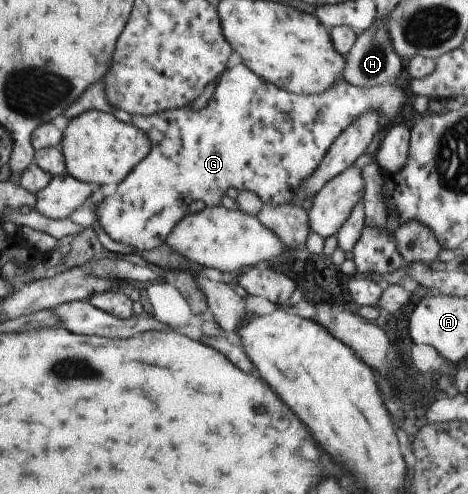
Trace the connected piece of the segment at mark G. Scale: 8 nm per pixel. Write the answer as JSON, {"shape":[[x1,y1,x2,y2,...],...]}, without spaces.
{"shape":[[242,63,231,67,231,69,225,69,220,75,220,79,216,84,216,90,211,95,208,100,208,104,199,110,191,110,189,103,183,105,183,107,177,107,177,109,169,109,169,111,163,111,163,113,153,113,153,115,131,115,131,124,137,129,141,129,145,133,149,143,151,143,149,154,143,157,129,173,127,176,117,185,115,189,115,194,110,197,104,197,102,201,96,203,97,205,97,219,99,226,103,231,103,239,106,244,121,243,121,245,127,245,131,247,133,251,147,251,153,247,157,247,161,243,164,243,169,235,169,231,175,227,175,223,179,223,183,217,187,214,189,205,193,204,193,201,202,201,205,207,215,207,219,205,221,196,225,195,226,190,229,187,236,189,238,191,251,191,255,193,255,196,261,199,262,203,273,203,273,205,278,204,291,204,293,193,299,189,299,183,309,177,313,173,313,169,317,167,317,163,323,159,325,151,329,149,329,145,337,139,341,134,341,131,345,130,347,125,350,125,363,113,367,113,369,109,377,109,381,115,386,116,388,119,393,119,407,103,407,95,405,91,393,81,383,84,382,86,374,86,369,88,354,87,344,81,342,78,337,79,337,83,333,83,333,87,325,89,323,93,319,95,304,95,295,94,292,92,284,91,284,89,277,88,275,85,264,81,263,79,257,79,255,73,251,73,247,67,244,67]]}

